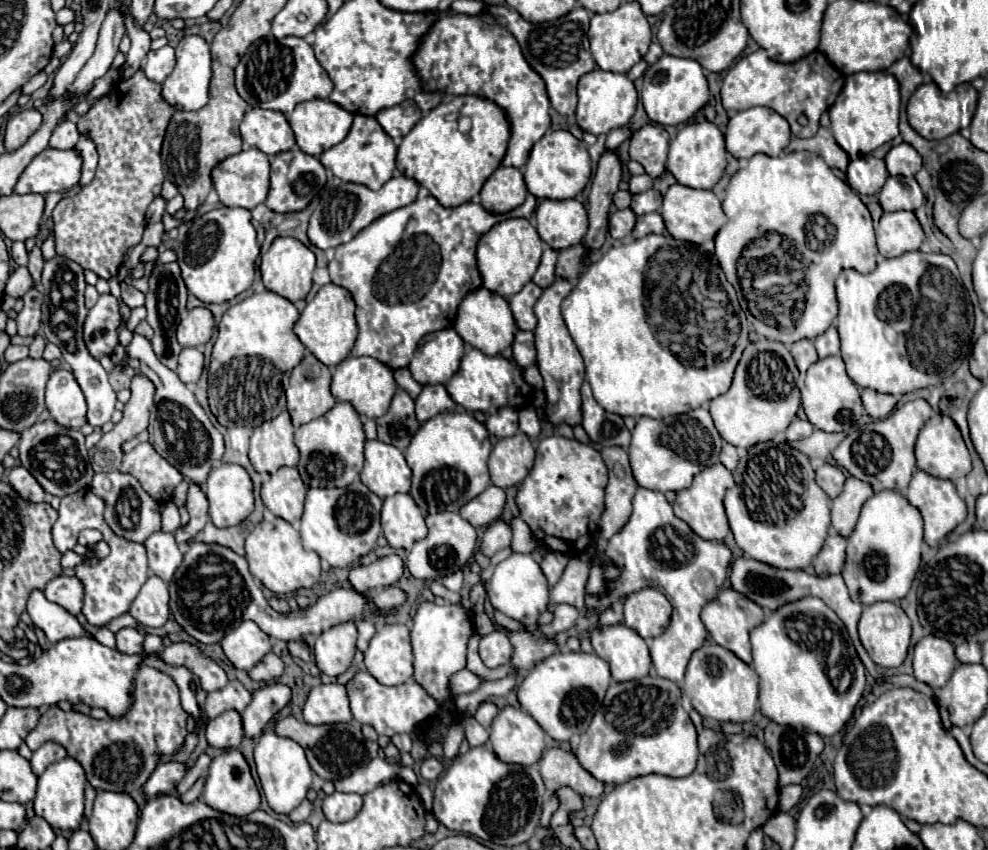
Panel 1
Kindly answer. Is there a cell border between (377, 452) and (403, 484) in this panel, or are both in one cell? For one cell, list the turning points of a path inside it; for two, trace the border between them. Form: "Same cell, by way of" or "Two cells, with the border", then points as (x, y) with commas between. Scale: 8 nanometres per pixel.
Same cell, by way of (385, 471)

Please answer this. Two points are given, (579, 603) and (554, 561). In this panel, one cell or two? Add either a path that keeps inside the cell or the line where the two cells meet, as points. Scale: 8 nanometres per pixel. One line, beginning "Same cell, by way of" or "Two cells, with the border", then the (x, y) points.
Two cells, with the border (550, 587), (555, 586), (561, 579), (570, 557)

